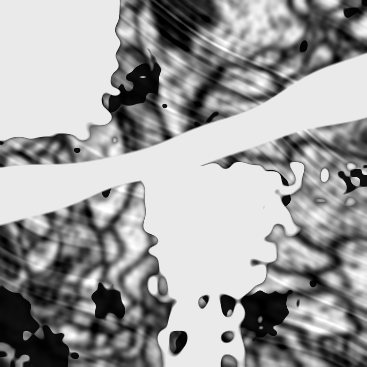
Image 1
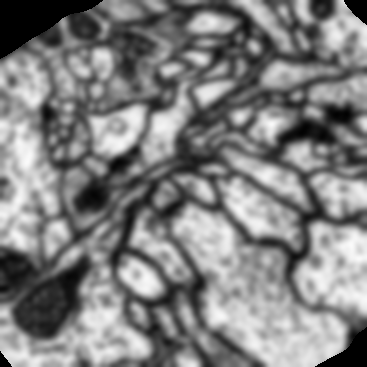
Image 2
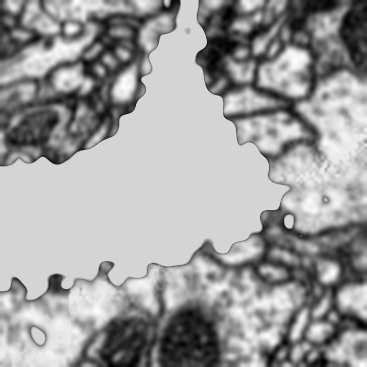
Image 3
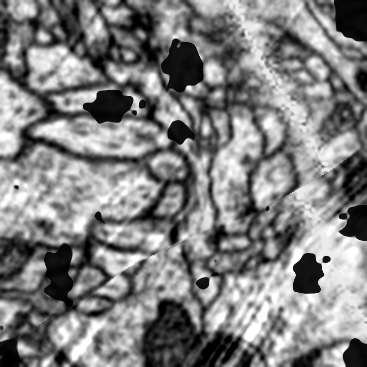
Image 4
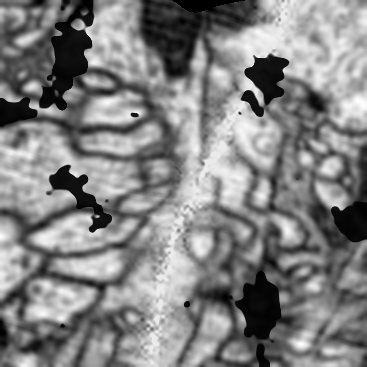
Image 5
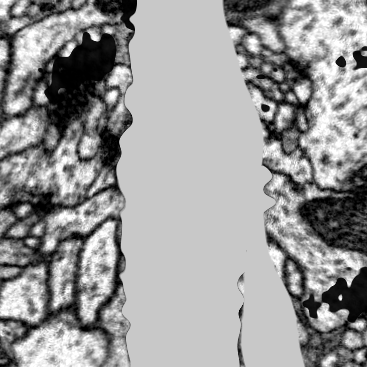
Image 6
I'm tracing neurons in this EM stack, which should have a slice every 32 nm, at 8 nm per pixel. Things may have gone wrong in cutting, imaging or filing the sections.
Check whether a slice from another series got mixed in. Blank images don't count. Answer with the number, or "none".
none

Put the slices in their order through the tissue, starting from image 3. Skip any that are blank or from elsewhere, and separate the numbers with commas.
3, 2, 1, 5, 4, 6

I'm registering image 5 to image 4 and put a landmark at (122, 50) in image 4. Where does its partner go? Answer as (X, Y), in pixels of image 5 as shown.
(127, 320)

